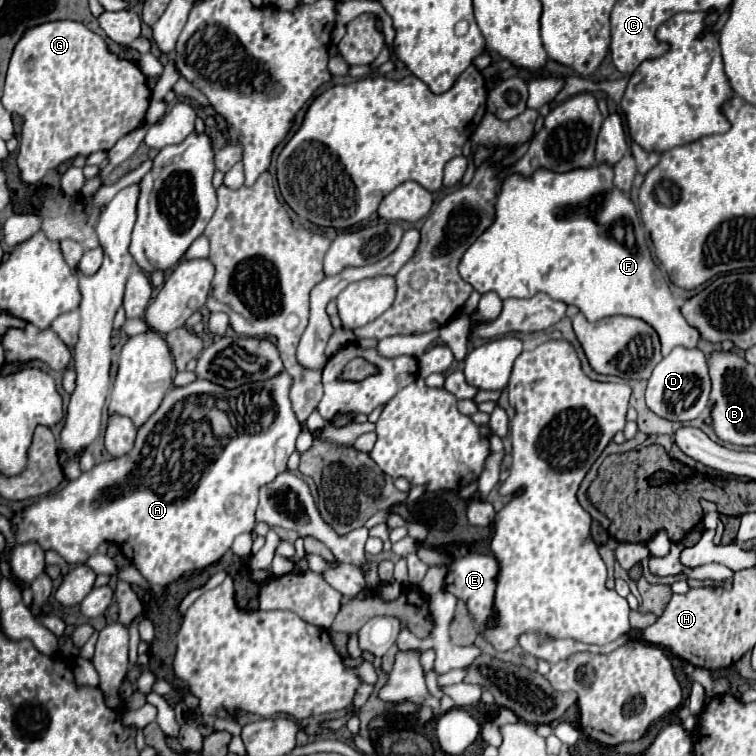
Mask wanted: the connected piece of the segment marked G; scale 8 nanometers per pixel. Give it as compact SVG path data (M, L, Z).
M49 21L47 25L35 25L31 29L25 29L23 37L15 43L13 55L9 59L1 97L1 103L7 111L13 111L23 117L17 155L21 179L33 185L49 169L69 159L89 157L95 151L109 151L121 137L145 123L149 101L151 89L139 65L111 53L105 39L87 29L83 23Z

